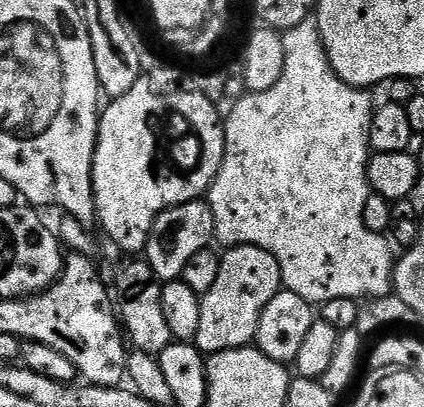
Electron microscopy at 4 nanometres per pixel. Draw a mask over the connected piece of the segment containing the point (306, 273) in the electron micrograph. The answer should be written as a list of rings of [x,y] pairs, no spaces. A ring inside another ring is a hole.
[[[305,27],[296,28],[288,30],[283,37],[285,43],[285,70],[283,75],[279,79],[279,83],[275,83],[275,87],[271,87],[267,91],[262,93],[251,93],[246,92],[244,96],[234,100],[231,107],[233,110],[230,111],[229,117],[224,118],[223,124],[225,127],[225,154],[223,155],[223,163],[219,167],[219,175],[213,180],[213,186],[209,188],[207,194],[207,203],[211,207],[213,212],[213,218],[215,219],[215,237],[219,242],[222,241],[222,246],[232,247],[234,245],[254,245],[259,247],[263,251],[267,251],[271,255],[275,255],[275,259],[281,264],[281,284],[284,288],[290,289],[295,295],[299,295],[303,300],[310,303],[318,303],[317,301],[330,301],[330,303],[336,303],[338,301],[357,301],[362,299],[372,299],[375,297],[388,297],[393,293],[393,271],[395,268],[395,253],[391,248],[390,242],[386,240],[384,236],[380,233],[372,233],[365,224],[363,223],[363,207],[367,203],[367,199],[371,196],[371,190],[369,188],[369,158],[371,156],[371,150],[369,148],[369,128],[371,127],[371,119],[373,118],[375,112],[375,104],[368,97],[366,90],[364,88],[358,87],[356,85],[349,85],[345,80],[343,80],[336,71],[333,69],[333,64],[329,62],[329,55],[325,50],[325,43],[321,38],[321,32],[316,27]]]

